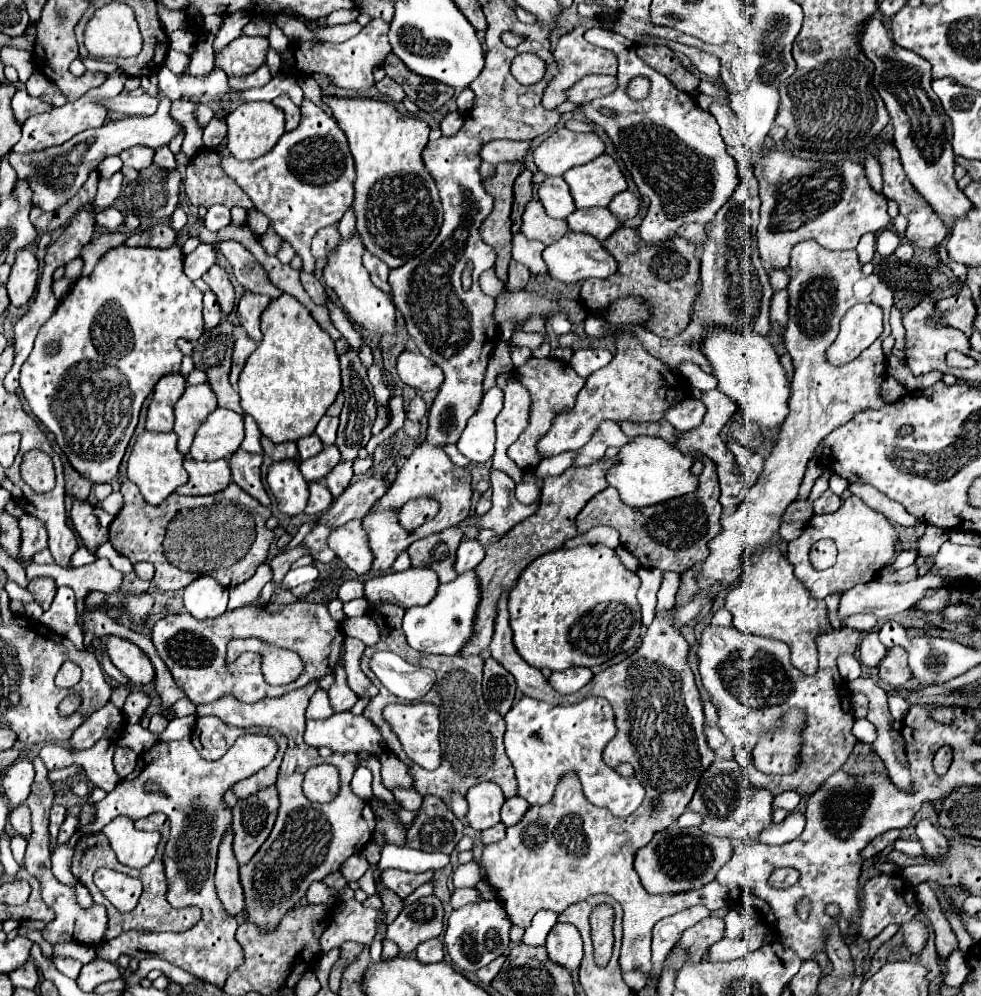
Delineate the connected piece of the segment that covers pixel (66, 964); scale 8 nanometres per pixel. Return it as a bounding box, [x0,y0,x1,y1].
[54,958,82,980]

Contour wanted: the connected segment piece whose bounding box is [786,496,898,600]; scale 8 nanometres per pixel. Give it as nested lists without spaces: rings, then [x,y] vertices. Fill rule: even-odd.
[[[850,496],[842,502],[842,506],[836,512],[824,516],[812,516],[804,526],[802,536],[788,542],[786,558],[796,568],[796,576],[806,586],[810,596],[822,600],[830,594],[844,594],[856,584],[866,584],[874,580],[880,574],[880,570],[888,566],[890,560],[898,554],[896,544],[898,544],[896,526],[890,524],[884,514],[866,506],[858,496]],[[822,538],[832,538],[838,548],[838,560],[828,570],[816,570],[808,560],[810,546]]]

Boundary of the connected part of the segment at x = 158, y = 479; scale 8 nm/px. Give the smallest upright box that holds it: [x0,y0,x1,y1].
[126,430,188,504]

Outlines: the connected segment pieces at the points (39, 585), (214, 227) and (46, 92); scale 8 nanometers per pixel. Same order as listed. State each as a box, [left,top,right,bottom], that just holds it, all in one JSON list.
[[28,578,56,610],[204,204,230,232],[26,72,66,106]]

